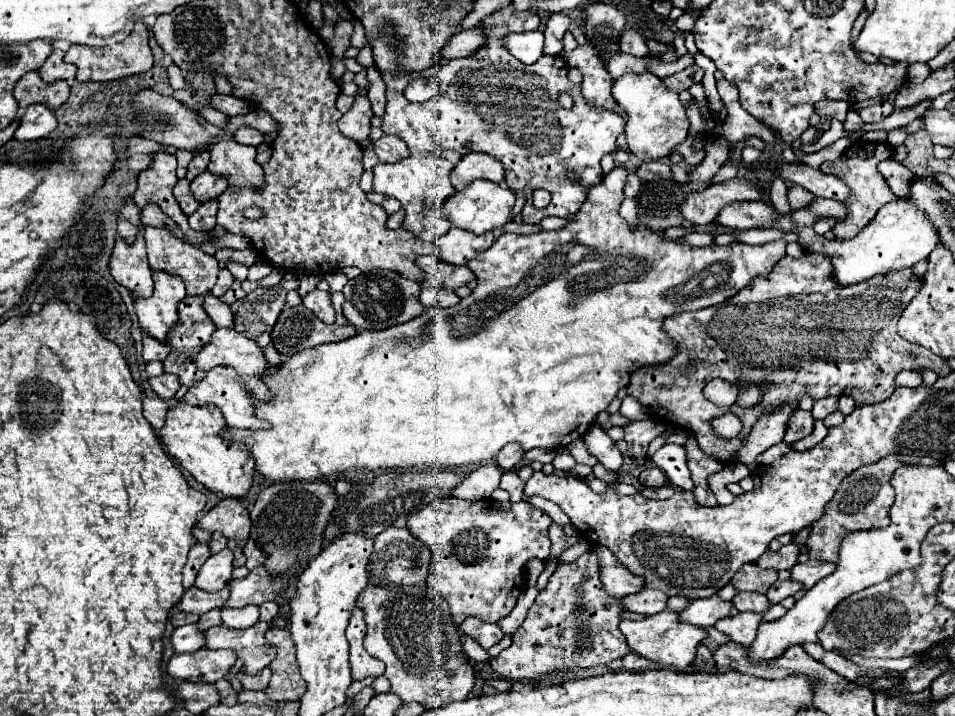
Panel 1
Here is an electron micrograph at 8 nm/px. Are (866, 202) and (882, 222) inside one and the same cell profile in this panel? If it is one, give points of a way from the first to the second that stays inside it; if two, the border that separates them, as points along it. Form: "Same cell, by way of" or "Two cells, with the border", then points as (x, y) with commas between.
Two cells, with the border (834, 238), (849, 240), (856, 237), (859, 231), (871, 221), (883, 205), (893, 203), (893, 201), (897, 201), (900, 198)

